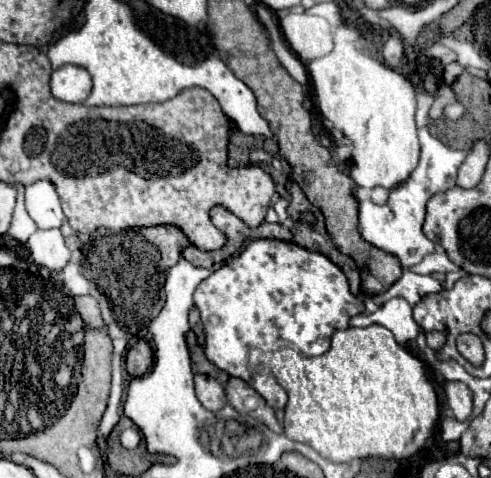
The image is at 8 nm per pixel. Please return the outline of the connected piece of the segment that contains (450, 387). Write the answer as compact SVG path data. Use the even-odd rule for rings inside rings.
M444 382L444 394L454 418L464 422L472 414L472 392L462 382Z

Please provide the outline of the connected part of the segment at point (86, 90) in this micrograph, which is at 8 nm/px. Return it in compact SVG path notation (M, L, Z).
M66 64L52 72L50 90L62 102L84 102L92 90L92 78L86 68Z

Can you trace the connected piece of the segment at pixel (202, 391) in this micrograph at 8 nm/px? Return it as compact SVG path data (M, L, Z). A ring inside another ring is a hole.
M198 374L194 378L196 384L196 396L200 400L200 404L210 410L210 412L218 412L226 406L226 394L224 394L224 386L218 384L214 378Z

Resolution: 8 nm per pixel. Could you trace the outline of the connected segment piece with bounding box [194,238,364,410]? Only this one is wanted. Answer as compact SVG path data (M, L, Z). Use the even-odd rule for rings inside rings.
M266 238L250 242L240 256L232 258L208 280L204 280L194 292L194 304L200 310L206 332L208 360L230 376L242 378L254 386L256 392L260 392L266 404L274 410L286 406L286 392L270 372L272 354L276 350L290 348L302 352L304 356L320 356L330 348L334 330L348 328L350 318L364 310L364 304L350 292L344 272L324 254L308 252L294 242Z

